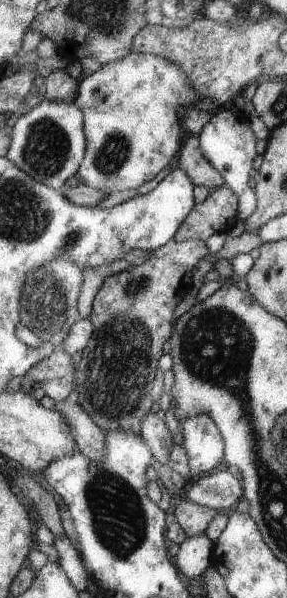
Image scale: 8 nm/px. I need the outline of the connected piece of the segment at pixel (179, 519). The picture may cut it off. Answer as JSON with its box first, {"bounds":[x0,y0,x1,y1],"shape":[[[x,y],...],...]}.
{"bounds":[173,495,229,537],"shape":[[[185,495],[178,496],[176,507],[173,513],[175,521],[183,526],[188,537],[204,534],[207,527],[211,525],[211,521],[219,515],[219,513],[229,514],[229,511],[219,511],[216,509],[203,507],[187,499]]]}

